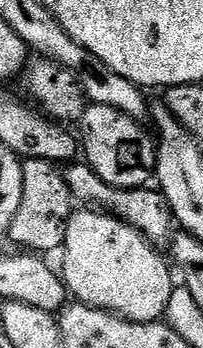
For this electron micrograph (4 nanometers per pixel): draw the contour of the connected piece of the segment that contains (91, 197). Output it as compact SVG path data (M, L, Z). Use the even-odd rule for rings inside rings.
M87 162L69 163L64 177L72 191L73 201L80 203L81 200L84 203L81 205L95 206L97 209L118 217L119 220L125 220L130 226L143 232L157 246L163 246L164 243L167 245L173 239L174 217L172 211L168 209L166 198L159 187L115 188L102 182L102 178L98 178L98 174Z

